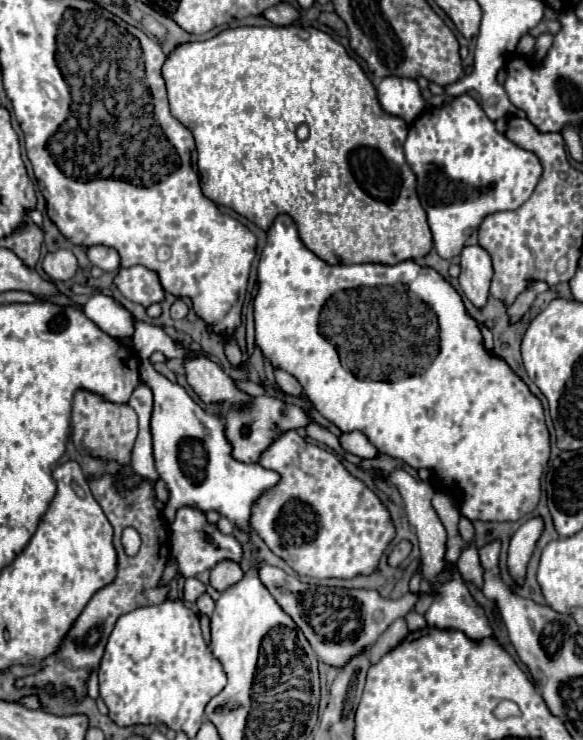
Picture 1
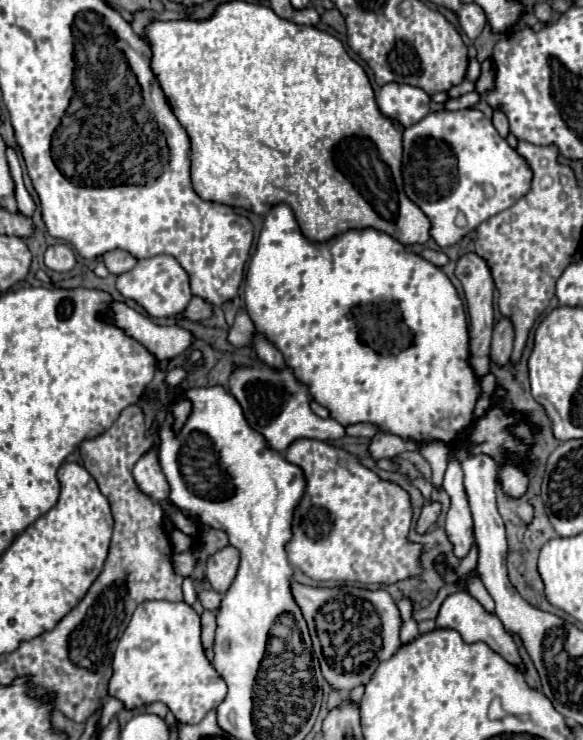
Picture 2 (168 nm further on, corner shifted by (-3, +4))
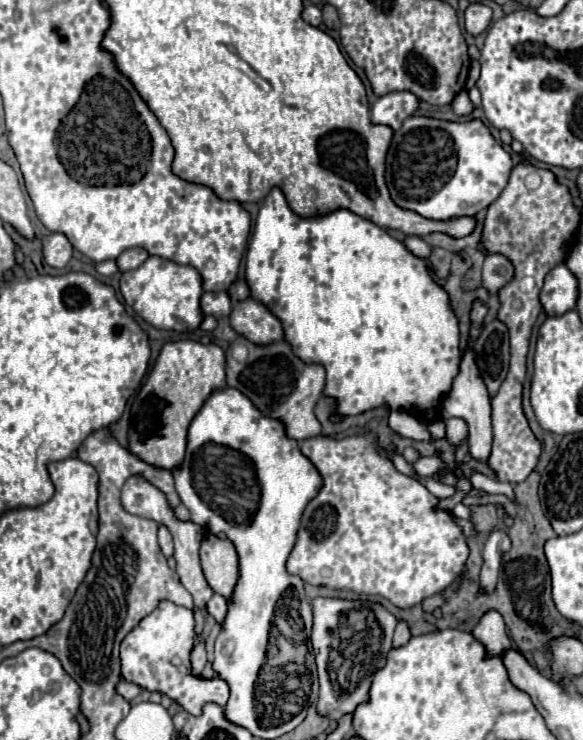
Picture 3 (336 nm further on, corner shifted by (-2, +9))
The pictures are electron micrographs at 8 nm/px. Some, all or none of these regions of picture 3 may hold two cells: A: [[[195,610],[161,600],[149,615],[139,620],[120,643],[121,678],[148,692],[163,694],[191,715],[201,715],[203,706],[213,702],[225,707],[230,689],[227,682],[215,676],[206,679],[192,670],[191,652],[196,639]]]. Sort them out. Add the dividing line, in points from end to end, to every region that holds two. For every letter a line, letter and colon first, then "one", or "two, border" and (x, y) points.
A: one

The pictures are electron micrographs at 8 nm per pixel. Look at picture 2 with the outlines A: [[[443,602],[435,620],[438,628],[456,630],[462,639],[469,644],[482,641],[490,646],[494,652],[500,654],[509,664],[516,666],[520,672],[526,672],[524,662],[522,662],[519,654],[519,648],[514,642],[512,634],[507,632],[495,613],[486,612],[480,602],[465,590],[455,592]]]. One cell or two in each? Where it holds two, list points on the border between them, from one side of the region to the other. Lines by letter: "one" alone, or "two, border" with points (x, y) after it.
A: one

